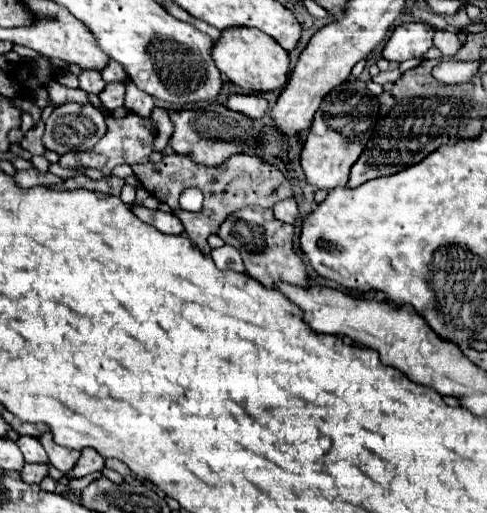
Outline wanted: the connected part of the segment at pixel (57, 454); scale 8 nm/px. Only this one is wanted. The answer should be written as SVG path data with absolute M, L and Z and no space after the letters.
M41 433L39 441L41 441L43 449L45 449L47 455L49 455L49 463L51 463L55 469L59 469L61 473L71 471L73 465L77 463L77 459L79 459L79 455L81 455L81 451L77 451L77 449L65 449L65 447L53 443L51 433Z

